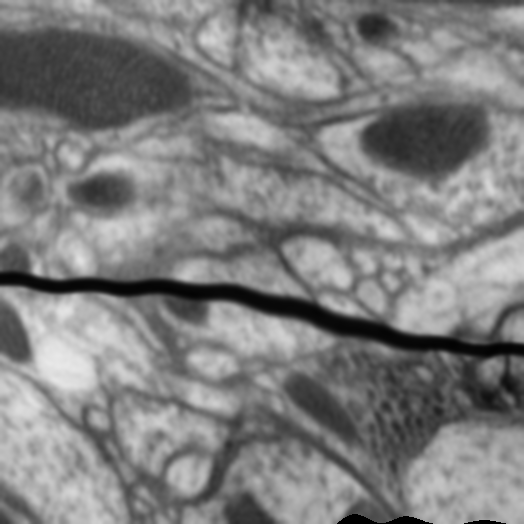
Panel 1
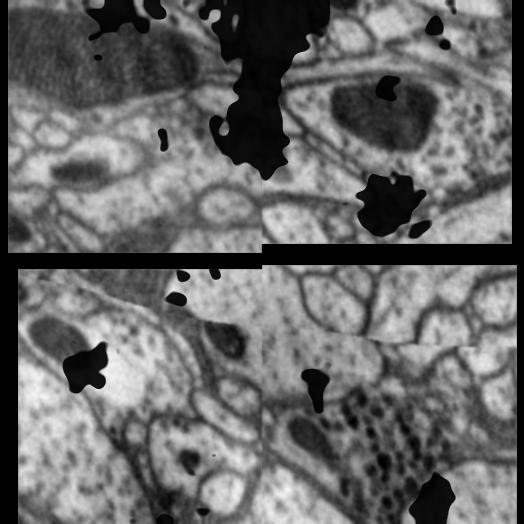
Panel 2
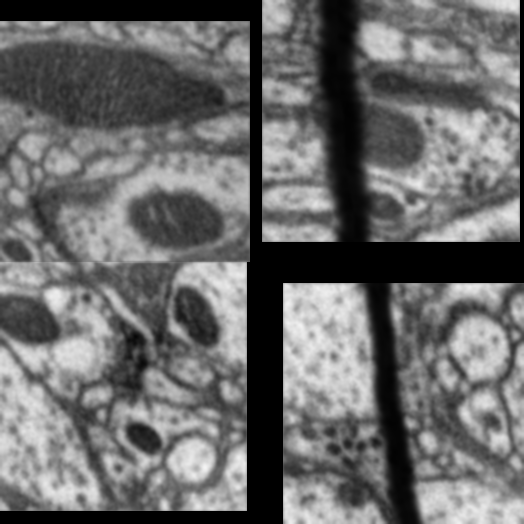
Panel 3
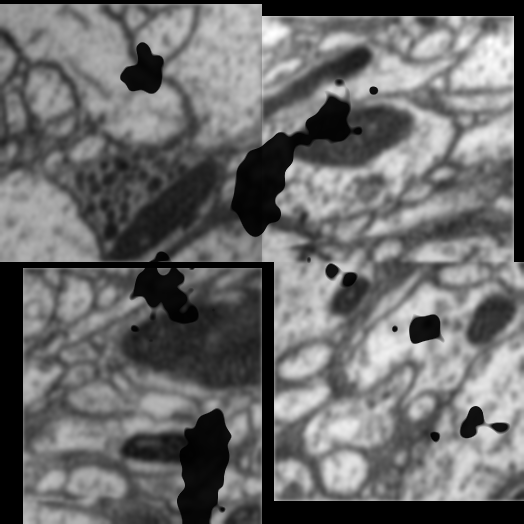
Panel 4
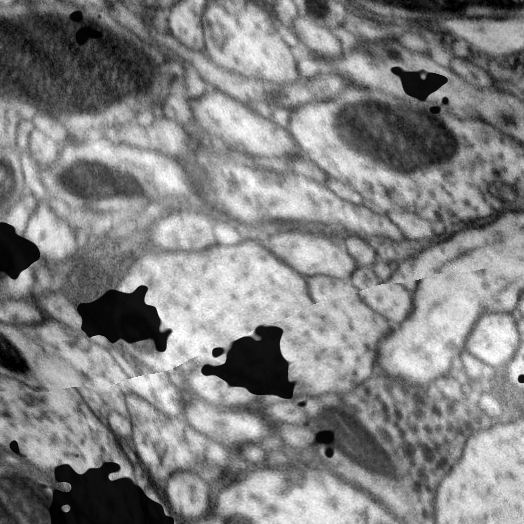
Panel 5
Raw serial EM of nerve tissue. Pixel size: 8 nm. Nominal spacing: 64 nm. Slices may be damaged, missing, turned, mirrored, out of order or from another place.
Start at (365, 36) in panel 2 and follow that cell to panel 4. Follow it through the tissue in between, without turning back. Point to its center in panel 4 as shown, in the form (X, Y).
(433, 46)

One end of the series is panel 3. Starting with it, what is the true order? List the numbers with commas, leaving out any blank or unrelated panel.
3, 2, 1, 5, 4

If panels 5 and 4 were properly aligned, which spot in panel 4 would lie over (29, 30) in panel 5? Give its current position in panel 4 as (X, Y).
(254, 310)

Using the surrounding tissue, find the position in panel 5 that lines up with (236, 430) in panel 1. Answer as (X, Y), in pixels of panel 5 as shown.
(235, 457)

